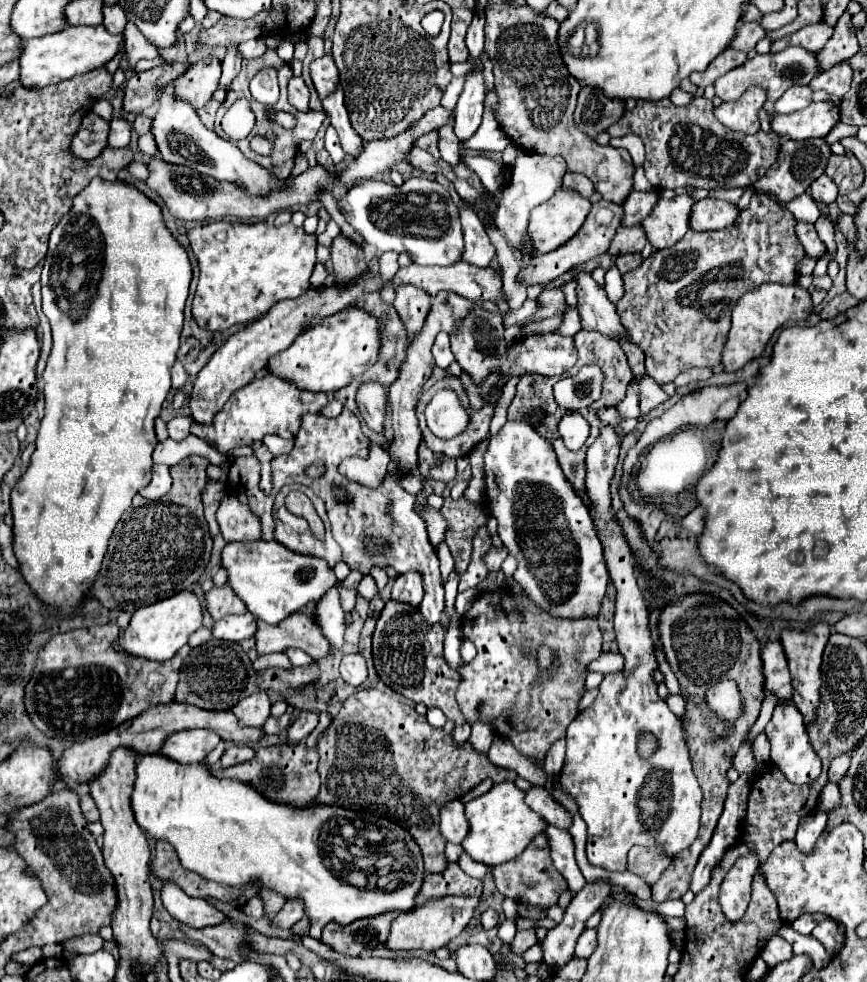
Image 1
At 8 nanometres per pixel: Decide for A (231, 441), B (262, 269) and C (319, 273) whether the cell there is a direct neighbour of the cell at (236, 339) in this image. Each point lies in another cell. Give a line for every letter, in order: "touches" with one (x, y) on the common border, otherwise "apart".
A: touches (228, 399)
B: touches (276, 303)
C: touches (316, 289)

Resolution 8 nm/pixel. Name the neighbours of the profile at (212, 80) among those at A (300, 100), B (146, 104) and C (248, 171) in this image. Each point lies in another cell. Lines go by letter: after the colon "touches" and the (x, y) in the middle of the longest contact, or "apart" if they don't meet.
A: apart
B: touches (180, 75)
C: touches (182, 99)

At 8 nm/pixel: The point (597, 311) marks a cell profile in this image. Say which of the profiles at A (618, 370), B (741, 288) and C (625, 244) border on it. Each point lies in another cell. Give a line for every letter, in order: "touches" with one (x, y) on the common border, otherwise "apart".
A: touches (599, 333)
B: touches (621, 322)
C: apart

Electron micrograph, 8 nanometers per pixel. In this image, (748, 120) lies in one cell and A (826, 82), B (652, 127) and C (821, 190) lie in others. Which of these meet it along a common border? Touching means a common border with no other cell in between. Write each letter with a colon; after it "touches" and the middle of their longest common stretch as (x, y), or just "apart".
A: apart
B: touches (730, 128)
C: apart

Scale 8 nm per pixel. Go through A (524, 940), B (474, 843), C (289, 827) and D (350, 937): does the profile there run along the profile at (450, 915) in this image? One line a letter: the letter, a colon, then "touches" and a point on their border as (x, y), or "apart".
A: apart
B: apart
C: touches (407, 912)
D: touches (390, 929)

